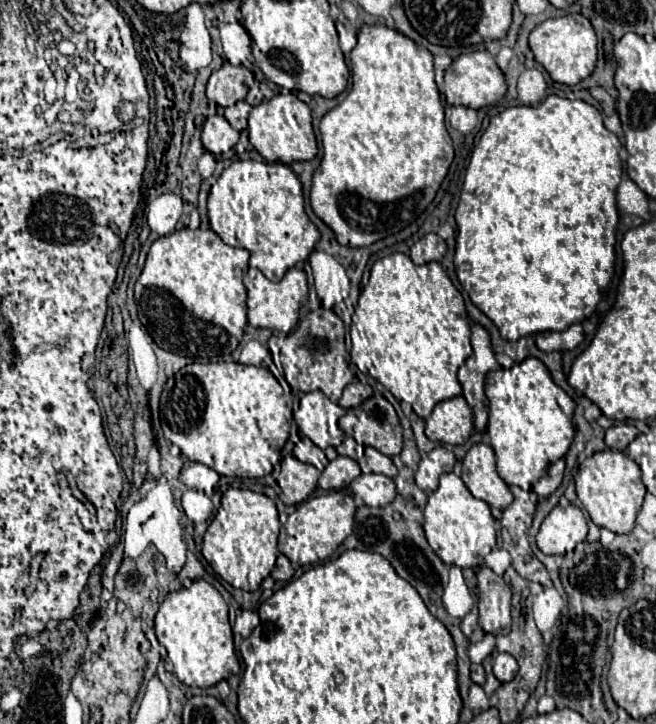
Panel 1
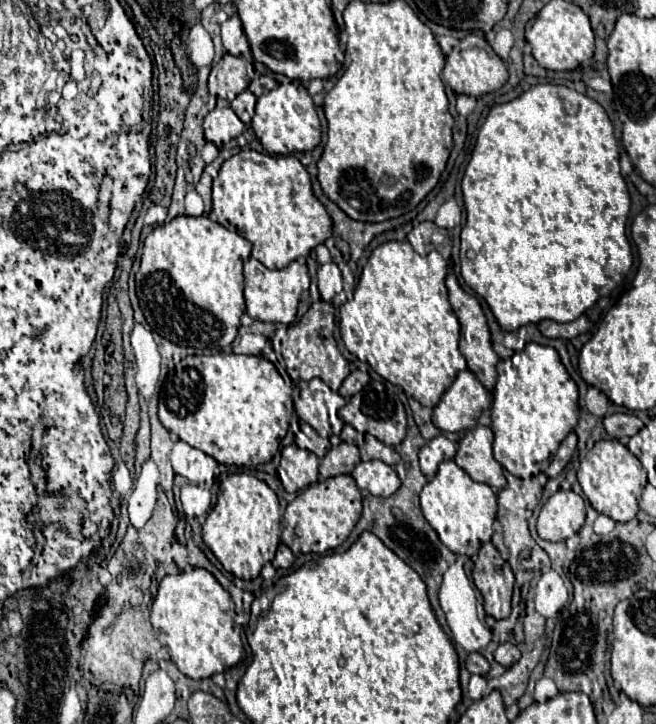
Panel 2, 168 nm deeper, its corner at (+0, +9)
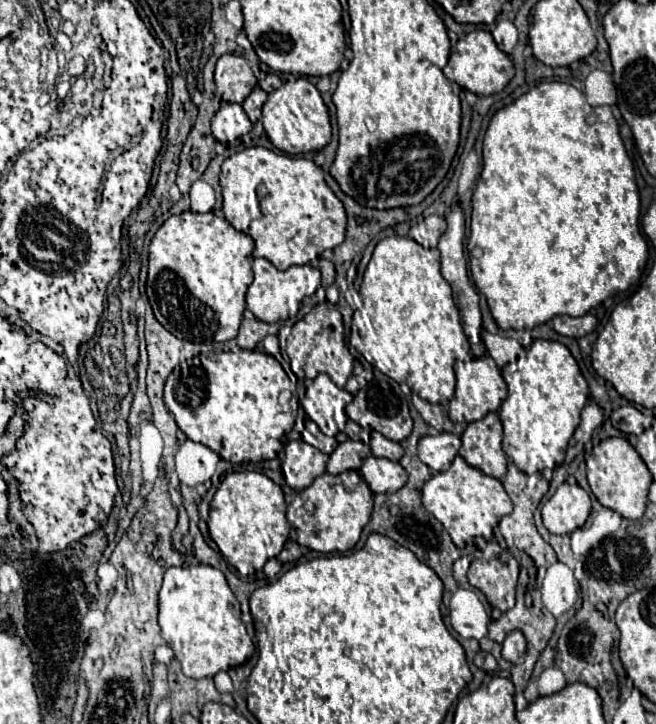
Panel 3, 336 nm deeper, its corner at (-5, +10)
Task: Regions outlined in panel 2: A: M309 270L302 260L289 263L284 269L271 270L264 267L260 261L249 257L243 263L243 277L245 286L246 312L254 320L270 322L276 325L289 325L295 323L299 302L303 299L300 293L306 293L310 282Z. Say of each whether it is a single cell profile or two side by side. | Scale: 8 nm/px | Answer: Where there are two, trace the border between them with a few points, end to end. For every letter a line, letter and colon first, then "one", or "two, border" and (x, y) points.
A: one

